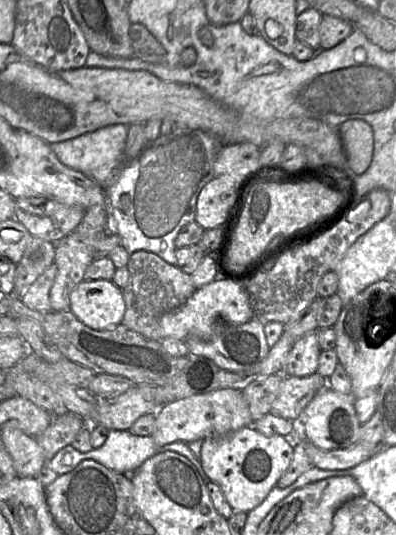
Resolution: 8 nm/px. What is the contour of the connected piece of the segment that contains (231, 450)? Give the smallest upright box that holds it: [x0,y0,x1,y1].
[200,426,294,513]

